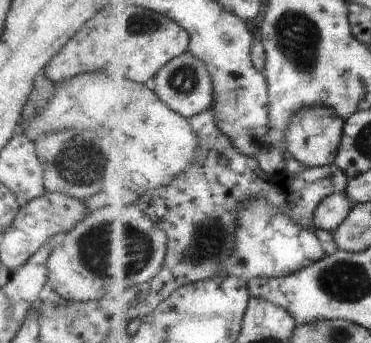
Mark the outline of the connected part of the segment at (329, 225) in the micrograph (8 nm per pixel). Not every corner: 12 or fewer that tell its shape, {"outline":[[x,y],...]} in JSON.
{"outline":[[346,191],[317,208],[315,226],[334,234],[353,210]]}

